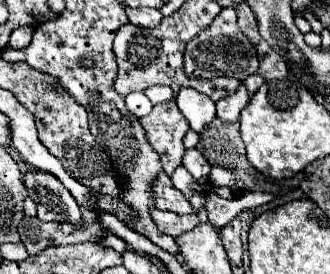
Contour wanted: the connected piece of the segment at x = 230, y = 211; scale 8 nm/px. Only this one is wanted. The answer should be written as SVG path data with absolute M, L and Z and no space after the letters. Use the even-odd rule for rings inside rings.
M214 187L210 189L210 193L206 193L206 205L208 205L208 219L218 225L224 227L228 221L238 216L242 210L256 208L273 200L274 195L266 192L252 192L244 194L233 200L222 199Z

